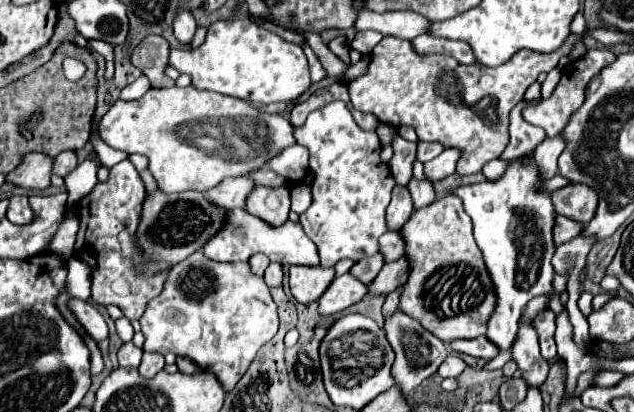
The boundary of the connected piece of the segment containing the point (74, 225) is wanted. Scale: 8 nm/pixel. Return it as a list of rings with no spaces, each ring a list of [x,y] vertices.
[[[66,217],[66,221],[62,221],[62,225],[58,227],[58,233],[54,235],[54,243],[50,243],[52,253],[70,259],[74,255],[76,233],[78,233],[78,221],[74,217]]]

